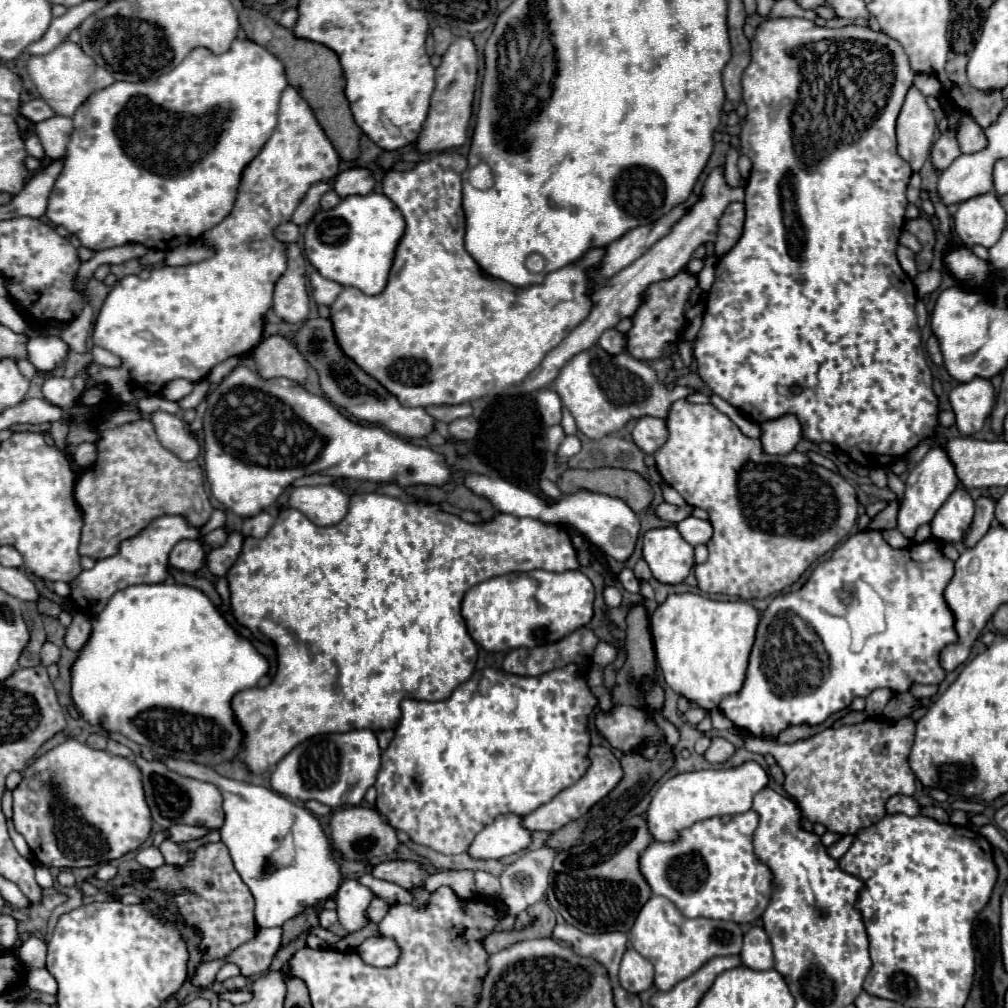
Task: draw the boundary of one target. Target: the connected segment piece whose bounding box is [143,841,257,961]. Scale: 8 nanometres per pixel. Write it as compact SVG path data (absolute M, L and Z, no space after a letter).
M207 843L193 853L193 859L185 867L163 865L143 877L151 889L171 891L173 903L179 907L187 925L201 929L199 951L205 953L205 961L213 961L247 943L257 933L253 917L253 895L233 867L227 845Z

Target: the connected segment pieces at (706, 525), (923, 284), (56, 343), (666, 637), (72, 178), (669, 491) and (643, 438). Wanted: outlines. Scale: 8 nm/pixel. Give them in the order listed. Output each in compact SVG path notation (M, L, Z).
M687 517L681 523L677 523L677 529L681 533L681 537L691 543L691 545L699 545L699 543L707 543L713 535L713 527L709 521L697 519L697 517Z
M929 269L929 271L923 271L915 277L915 287L917 287L919 297L925 297L927 293L935 291L939 285L941 285L941 271Z
M39 335L33 337L27 345L29 361L35 365L37 371L51 371L53 367L61 365L69 353L69 345L57 335Z
M695 593L669 595L651 615L655 655L665 683L705 711L719 709L725 695L743 687L757 623L759 613L747 601L713 601Z
M235 39L227 53L213 55L211 51L199 47L199 49L193 49L173 71L169 71L161 77L137 81L137 83L115 81L113 85L109 85L101 91L95 91L73 115L73 133L71 133L71 141L67 145L67 153L63 157L63 171L59 173L59 177L55 179L55 185L51 189L45 217L55 225L63 225L67 231L71 231L81 241L83 247L93 249L93 251L127 245L127 243L141 243L149 249L171 251L179 245L193 243L205 231L209 231L219 221L223 221L229 215L229 211L233 209L243 169L257 157L257 153L263 149L263 145L267 143L267 139L271 137L271 133L277 125L277 107L279 107L279 99L281 99L281 93L285 87L287 87L287 83L273 83L273 55L265 47L261 47L249 39Z
M669 485L663 487L663 499L665 499L667 503L671 503L671 505L677 505L677 507L683 507L683 505L685 505L683 497L681 497L673 487L669 487Z
M639 417L633 427L633 441L643 453L655 453L667 441L667 427L663 419Z

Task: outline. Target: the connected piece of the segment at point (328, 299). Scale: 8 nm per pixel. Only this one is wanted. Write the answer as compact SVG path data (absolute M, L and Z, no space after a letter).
M313 271L309 275L309 285L311 285L311 293L313 293L313 299L319 303L319 305L331 305L335 301L335 297L341 293L341 285L331 281L331 279L325 279L321 277L317 271Z

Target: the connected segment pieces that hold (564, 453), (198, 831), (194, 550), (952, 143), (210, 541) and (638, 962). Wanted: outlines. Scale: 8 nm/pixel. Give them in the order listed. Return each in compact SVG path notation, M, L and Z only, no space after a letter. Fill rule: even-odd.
M565 437L565 441L561 443L561 447L559 447L559 451L557 451L557 455L561 457L561 459L569 459L569 457L573 457L575 453L579 453L581 451L581 441L579 441L579 437Z
M173 825L169 827L169 833L171 833L171 841L175 843L181 843L181 841L191 841L191 839L197 839L197 837L203 837L209 833L209 829L203 829L199 825Z
M195 539L195 541L179 541L173 551L171 551L171 557L169 557L169 563L171 567L179 569L179 571L189 571L189 573L195 573L203 567L203 561L205 561L205 549L203 545Z
M943 131L941 137L937 139L937 143L931 147L931 163L939 171L947 169L959 155L961 155L961 151L959 151L957 139L951 131Z
M213 529L203 537L203 543L209 547L221 547L227 541L227 533L225 529Z
M627 949L619 969L619 983L629 993L641 993L653 985L653 965L635 949Z

